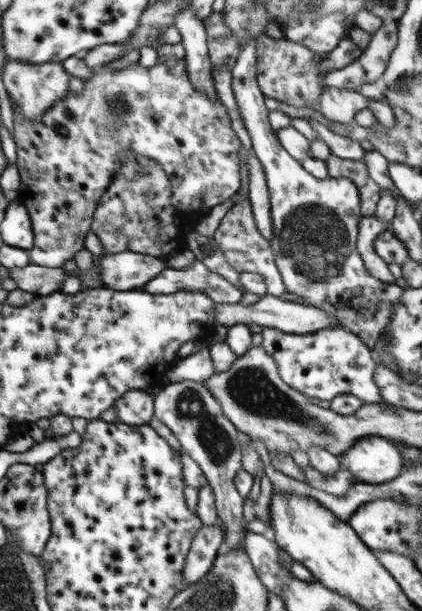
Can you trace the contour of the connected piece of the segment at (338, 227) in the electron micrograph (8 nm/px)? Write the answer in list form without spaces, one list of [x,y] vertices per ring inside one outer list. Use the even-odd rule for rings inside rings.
[[[258,36],[246,40],[240,48],[239,60],[231,69],[232,89],[239,107],[241,119],[252,141],[252,152],[260,160],[269,189],[270,211],[273,222],[274,238],[270,241],[274,251],[275,265],[287,286],[288,293],[302,296],[302,305],[312,305],[328,312],[337,320],[343,321],[342,327],[358,335],[369,347],[376,340],[394,315],[395,306],[400,300],[400,290],[370,276],[364,268],[360,255],[356,252],[358,222],[363,217],[362,195],[358,185],[348,177],[335,177],[331,174],[324,179],[310,175],[279,142],[276,132],[268,122],[268,109],[264,105],[264,95],[258,83]]]

